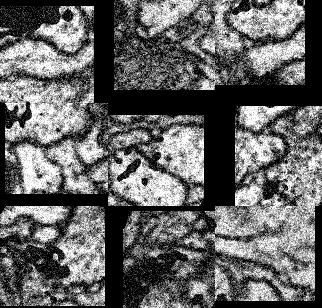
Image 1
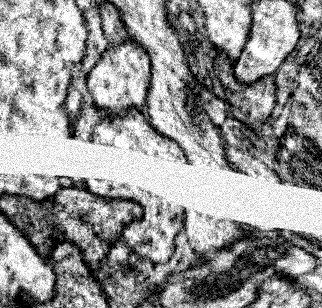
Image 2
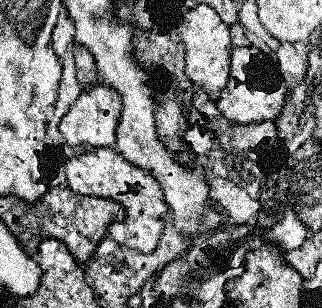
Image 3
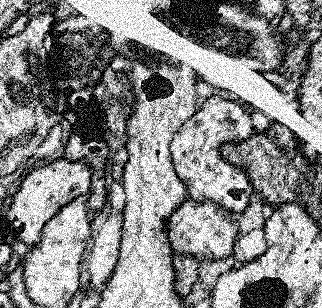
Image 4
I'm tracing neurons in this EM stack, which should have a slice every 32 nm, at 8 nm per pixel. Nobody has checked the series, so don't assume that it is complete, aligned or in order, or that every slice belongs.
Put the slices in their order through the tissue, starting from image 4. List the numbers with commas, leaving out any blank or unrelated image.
4, 2, 3, 1

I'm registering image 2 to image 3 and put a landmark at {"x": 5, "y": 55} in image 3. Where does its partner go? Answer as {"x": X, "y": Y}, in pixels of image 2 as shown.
{"x": 23, "y": 12}

